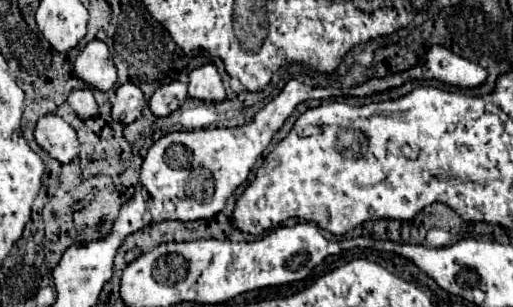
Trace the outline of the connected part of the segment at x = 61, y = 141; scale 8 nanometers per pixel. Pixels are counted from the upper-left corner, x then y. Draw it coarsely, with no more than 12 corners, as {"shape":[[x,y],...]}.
{"shape":[[58,114],[34,128],[38,146],[62,164],[78,154],[76,132]]}

